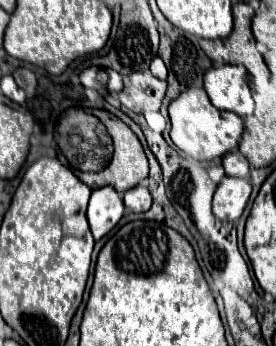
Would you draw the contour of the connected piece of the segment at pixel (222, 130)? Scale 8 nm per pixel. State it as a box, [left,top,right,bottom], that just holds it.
[168,89,244,161]

